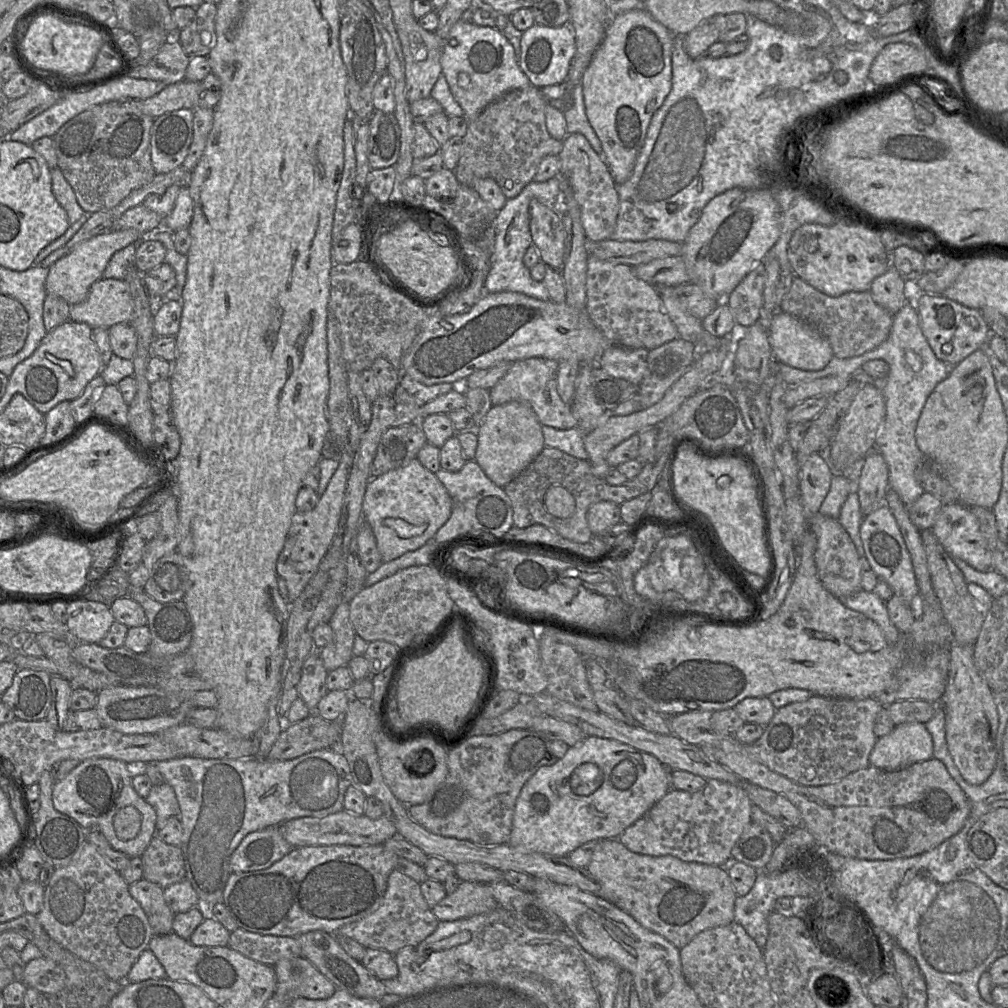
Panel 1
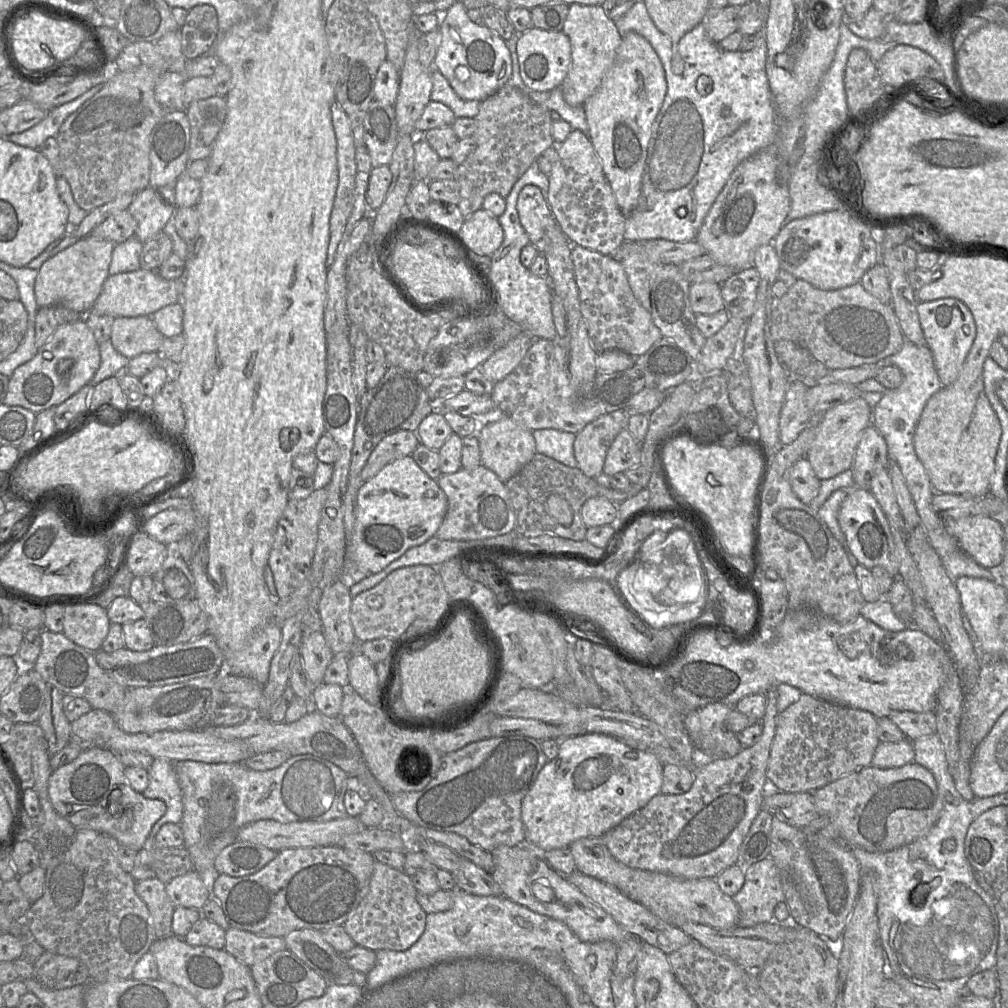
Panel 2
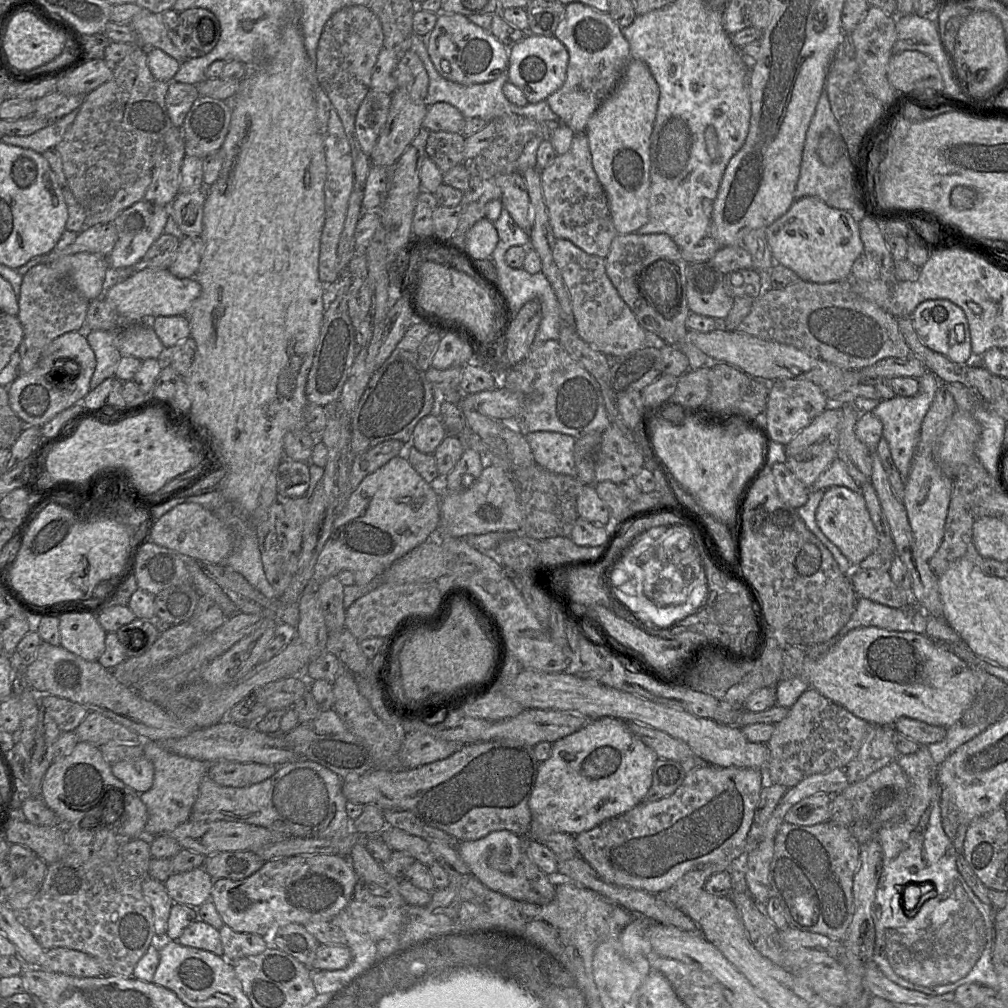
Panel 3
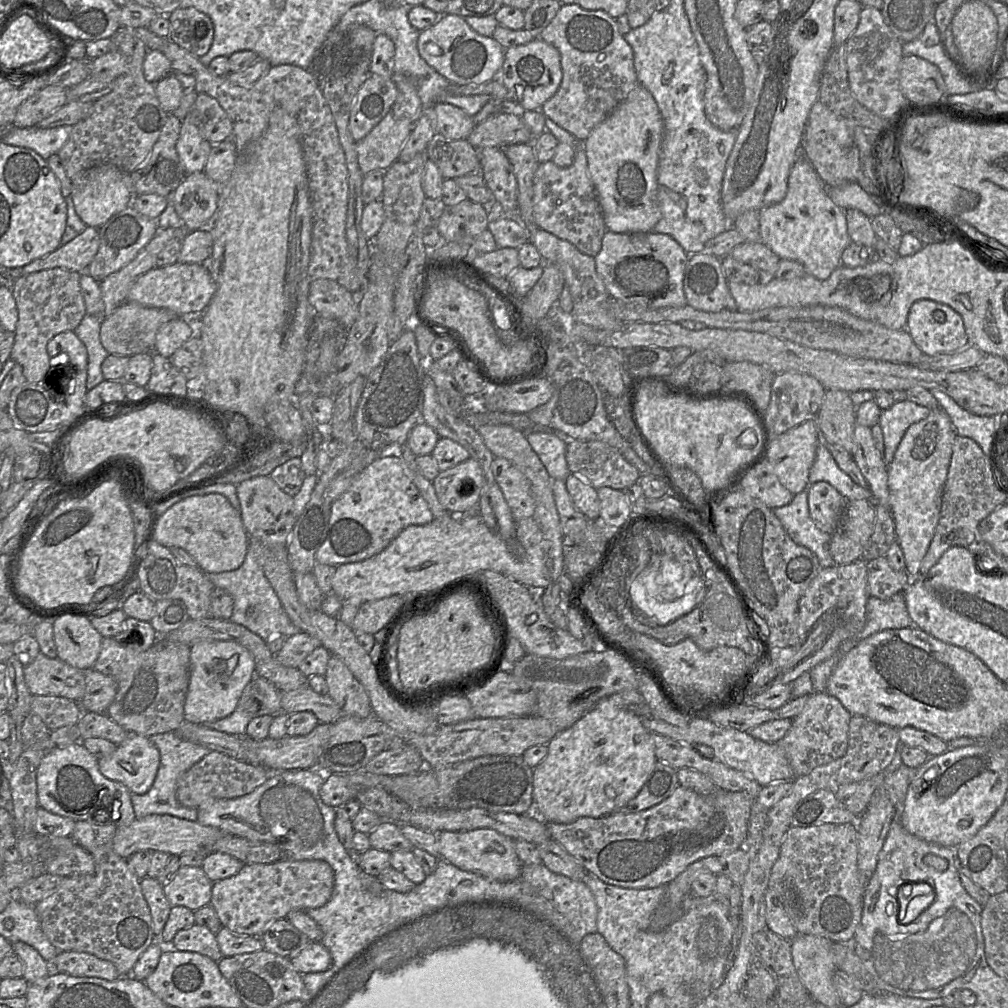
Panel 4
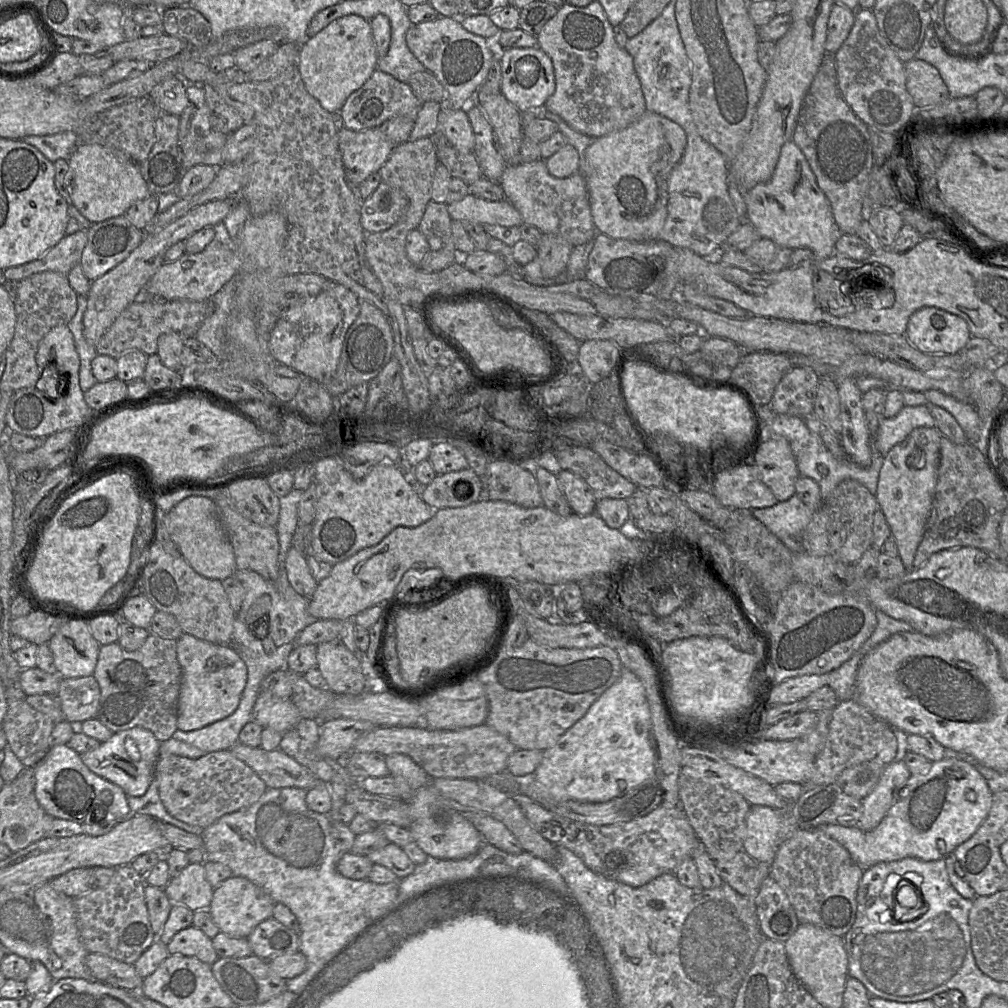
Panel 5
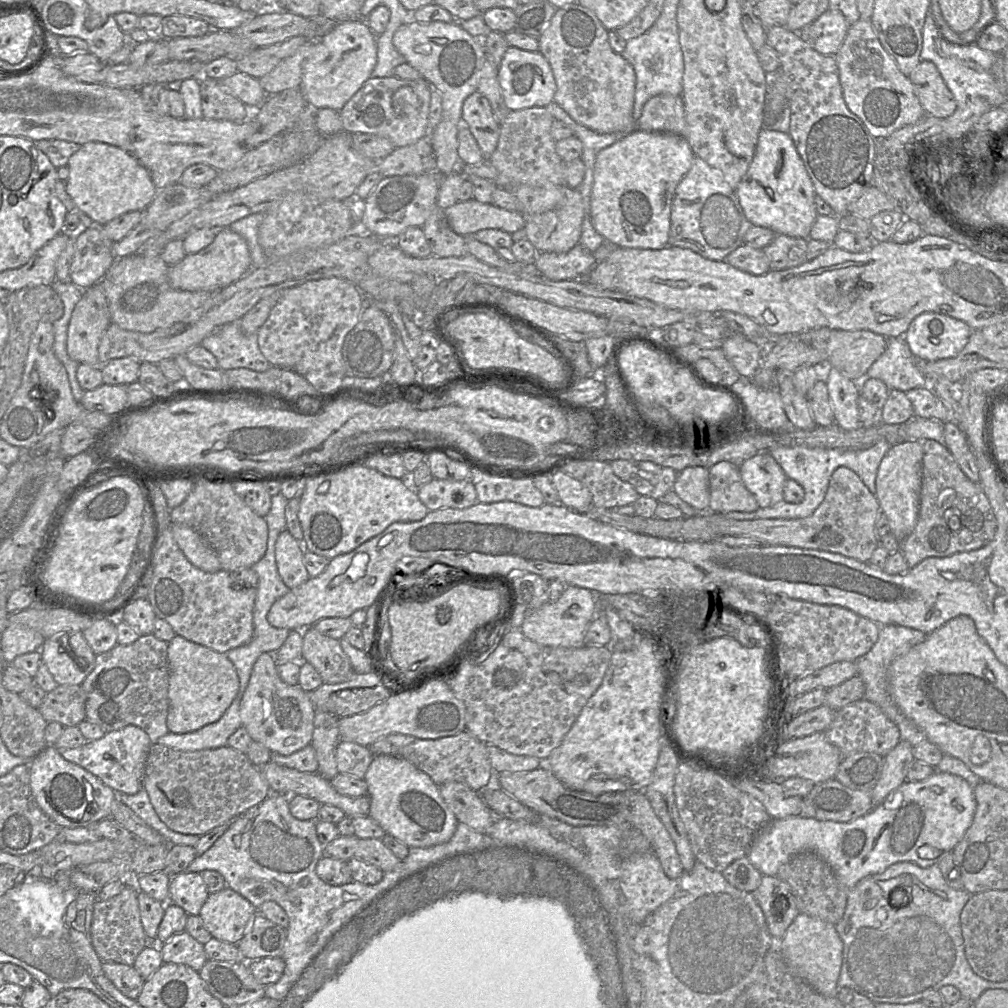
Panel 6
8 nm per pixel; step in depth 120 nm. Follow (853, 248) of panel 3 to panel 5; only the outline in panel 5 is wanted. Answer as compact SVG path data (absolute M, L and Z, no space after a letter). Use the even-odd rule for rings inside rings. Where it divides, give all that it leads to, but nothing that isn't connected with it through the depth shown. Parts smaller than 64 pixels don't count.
M793 141L782 146L772 177L747 191L745 201L746 221L762 238L793 250L809 248L815 254L815 262L835 253L835 243L841 232L835 223L830 202L817 184L805 155Z

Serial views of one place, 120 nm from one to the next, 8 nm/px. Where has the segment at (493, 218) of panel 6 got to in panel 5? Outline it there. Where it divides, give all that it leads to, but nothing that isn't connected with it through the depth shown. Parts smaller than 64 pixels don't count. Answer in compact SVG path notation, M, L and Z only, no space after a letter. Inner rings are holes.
M473 194L447 204L452 220L469 220L481 225L497 224L501 226L521 226L524 222L521 214L509 200L489 201Z

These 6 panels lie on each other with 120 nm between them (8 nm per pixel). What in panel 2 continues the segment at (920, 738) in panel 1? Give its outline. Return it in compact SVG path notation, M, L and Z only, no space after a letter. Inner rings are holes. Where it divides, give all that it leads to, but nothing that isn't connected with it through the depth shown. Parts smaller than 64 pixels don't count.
M905 738L896 743L880 742L873 755L871 765L876 768L898 768L914 762L913 742Z

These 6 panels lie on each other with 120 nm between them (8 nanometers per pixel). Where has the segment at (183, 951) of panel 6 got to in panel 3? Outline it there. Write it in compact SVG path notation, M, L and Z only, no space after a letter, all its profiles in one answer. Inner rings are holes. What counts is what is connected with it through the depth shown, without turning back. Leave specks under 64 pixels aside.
M201 920L185 928L176 941L184 946L207 950L217 956L223 956L219 930Z

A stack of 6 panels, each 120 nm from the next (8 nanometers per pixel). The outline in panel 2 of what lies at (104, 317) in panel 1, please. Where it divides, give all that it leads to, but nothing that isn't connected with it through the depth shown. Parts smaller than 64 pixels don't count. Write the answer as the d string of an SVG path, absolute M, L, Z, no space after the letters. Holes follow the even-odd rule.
M139 269L109 275L90 311L113 317L152 316L159 309L181 301L181 280L167 280L157 271Z

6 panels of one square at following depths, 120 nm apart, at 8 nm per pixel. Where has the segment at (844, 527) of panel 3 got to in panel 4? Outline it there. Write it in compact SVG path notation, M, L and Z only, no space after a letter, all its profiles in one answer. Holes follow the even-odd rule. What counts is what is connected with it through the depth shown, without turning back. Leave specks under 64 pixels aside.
M819 481L808 489L809 513L818 528L832 534L838 524L846 499L828 482Z

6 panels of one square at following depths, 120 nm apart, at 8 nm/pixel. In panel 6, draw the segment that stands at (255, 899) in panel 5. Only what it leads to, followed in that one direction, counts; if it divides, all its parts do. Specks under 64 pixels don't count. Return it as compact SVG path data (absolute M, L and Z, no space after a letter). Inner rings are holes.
M226 886L209 895L199 916L213 938L238 944L258 913L247 899Z

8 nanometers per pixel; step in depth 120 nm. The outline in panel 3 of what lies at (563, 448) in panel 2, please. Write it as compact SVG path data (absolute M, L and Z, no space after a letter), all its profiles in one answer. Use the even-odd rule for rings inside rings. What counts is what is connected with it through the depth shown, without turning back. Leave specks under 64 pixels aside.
M536 431L525 438L537 465L553 473L577 476L573 437L553 431Z

